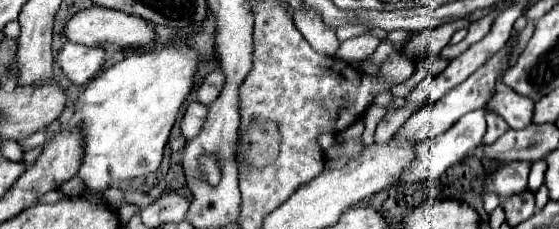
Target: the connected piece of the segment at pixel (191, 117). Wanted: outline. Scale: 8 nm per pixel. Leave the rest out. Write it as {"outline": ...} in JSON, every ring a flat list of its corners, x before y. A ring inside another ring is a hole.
{"outline":[[191,102,183,114,183,120,181,120,181,132,185,136,185,140,193,140,203,124,205,124,205,118,207,118,207,108,201,106,199,102]]}

